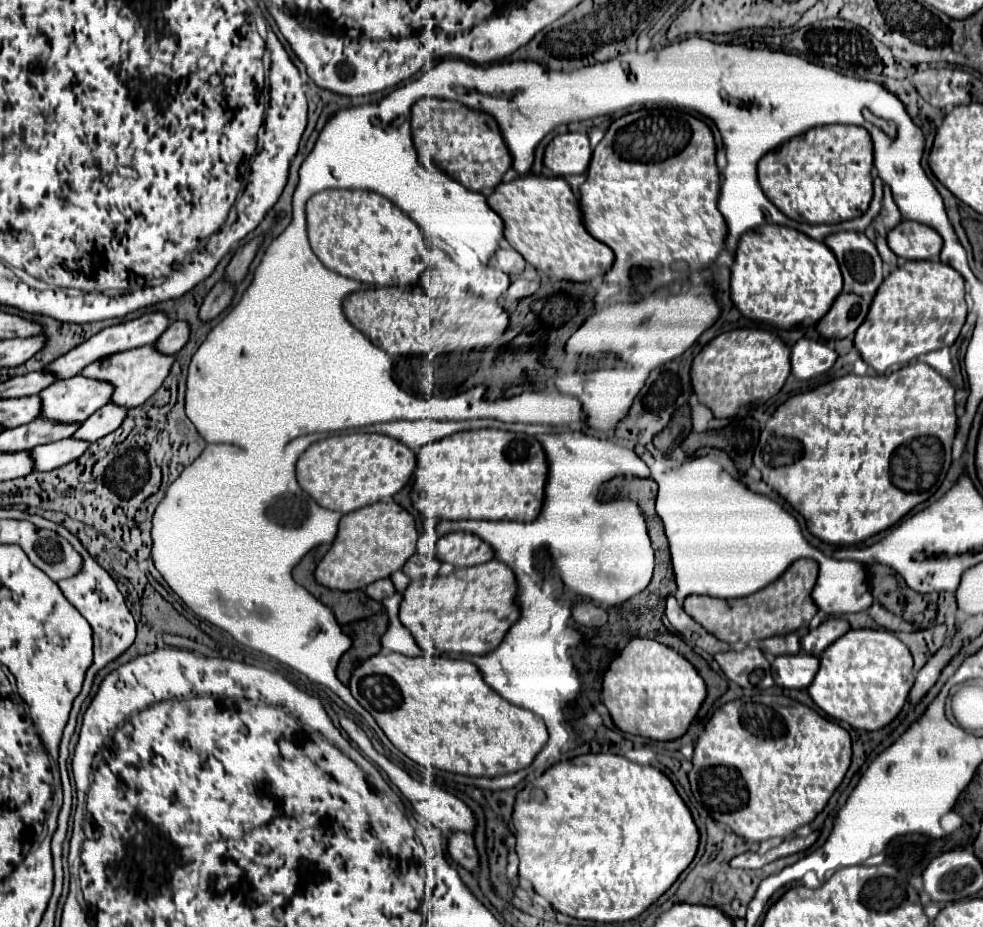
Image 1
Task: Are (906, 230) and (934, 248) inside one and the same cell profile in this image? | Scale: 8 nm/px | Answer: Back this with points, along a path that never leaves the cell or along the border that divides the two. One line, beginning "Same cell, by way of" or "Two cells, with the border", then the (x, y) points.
Same cell, by way of (909, 224)

